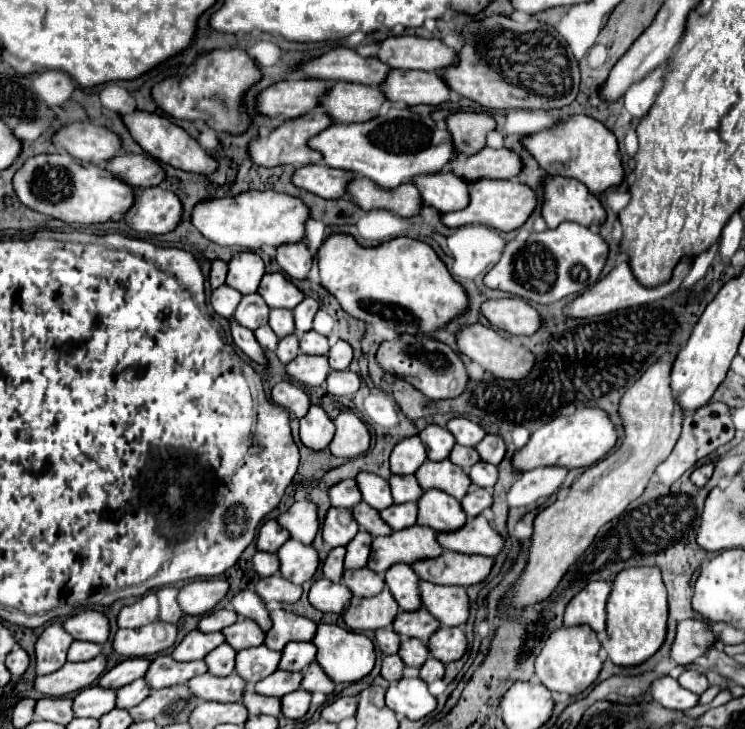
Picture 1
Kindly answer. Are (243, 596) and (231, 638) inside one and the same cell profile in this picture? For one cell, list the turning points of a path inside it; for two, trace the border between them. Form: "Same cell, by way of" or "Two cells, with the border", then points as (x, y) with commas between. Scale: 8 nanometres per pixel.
Two cells, with the border (240, 619), (251, 619), (252, 621), (258, 623), (258, 625), (262, 628), (262, 631), (266, 632)

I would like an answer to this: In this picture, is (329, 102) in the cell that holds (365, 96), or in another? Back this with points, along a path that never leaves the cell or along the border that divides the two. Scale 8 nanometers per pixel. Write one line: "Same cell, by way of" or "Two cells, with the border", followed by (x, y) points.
Same cell, by way of (347, 98)

